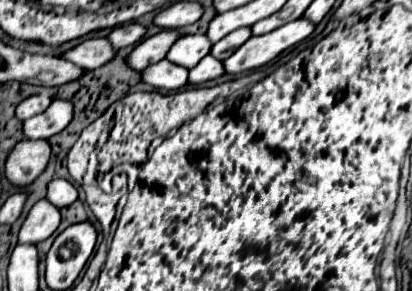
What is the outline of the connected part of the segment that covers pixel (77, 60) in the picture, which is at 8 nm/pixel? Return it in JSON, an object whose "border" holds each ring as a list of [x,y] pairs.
{"border":[[[85,39],[79,45],[65,51],[61,57],[83,69],[97,69],[115,55],[115,49],[107,39]]]}

